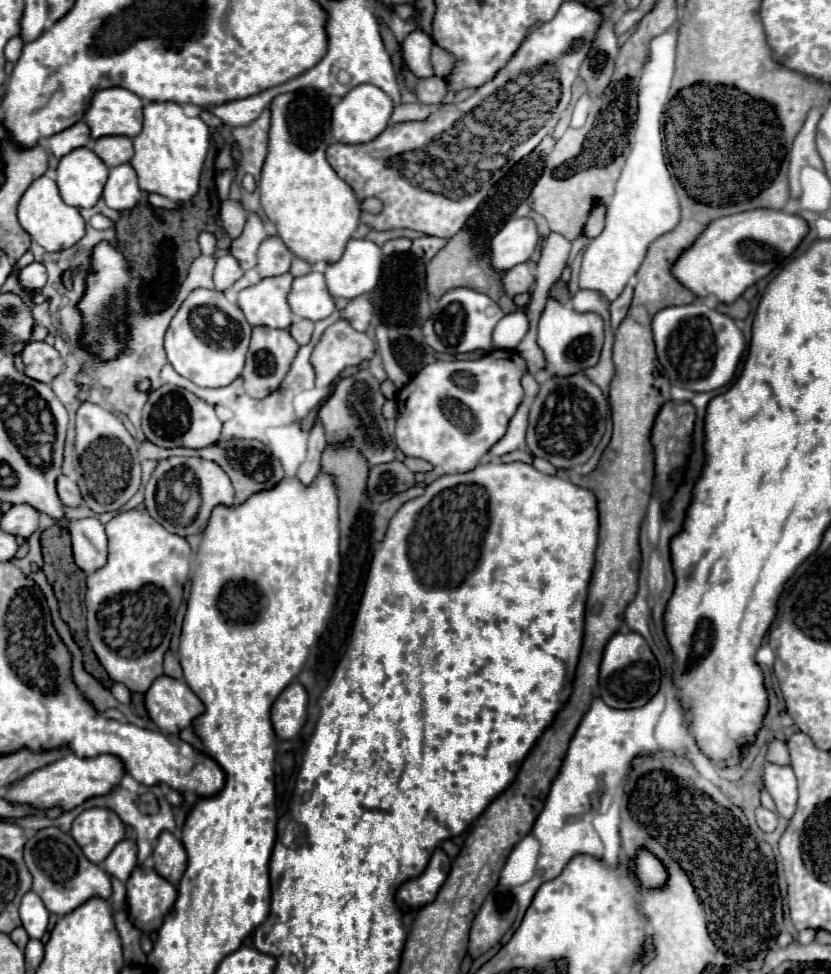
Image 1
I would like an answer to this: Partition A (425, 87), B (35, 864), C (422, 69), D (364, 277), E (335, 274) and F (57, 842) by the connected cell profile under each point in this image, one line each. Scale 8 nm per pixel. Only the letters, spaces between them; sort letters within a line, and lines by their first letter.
A
B F
C
D E

